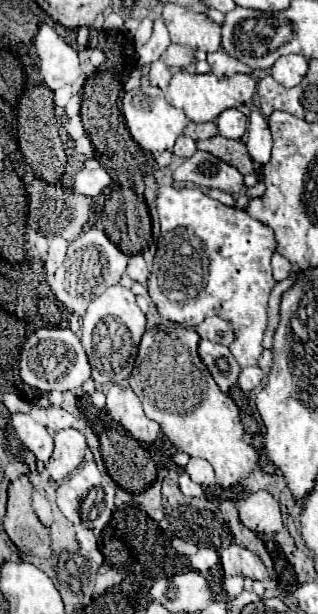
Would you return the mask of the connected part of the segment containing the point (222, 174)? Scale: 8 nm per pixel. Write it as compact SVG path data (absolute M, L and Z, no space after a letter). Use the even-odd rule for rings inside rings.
M197 151L193 157L185 159L173 173L179 183L193 183L203 189L221 189L231 195L241 193L243 175L229 163L217 159L211 153Z

